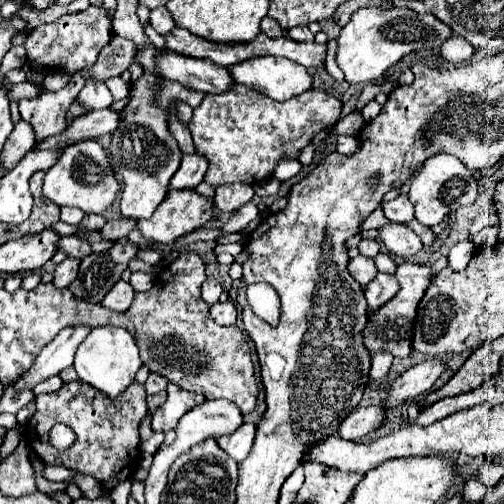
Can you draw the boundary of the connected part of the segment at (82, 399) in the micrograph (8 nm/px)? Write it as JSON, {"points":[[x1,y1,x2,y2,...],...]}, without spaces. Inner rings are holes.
{"points":[[68,382,60,390,36,396,36,414,28,420,28,442,32,450,42,458,44,464,60,464,68,468,78,468,88,476,100,476,104,488,114,488,118,482,126,480,134,466,140,462,138,452,138,428,148,414,144,386,134,382,126,392,110,398,86,382],[54,424,66,424,76,434,76,442,60,452,50,446,50,430]]}

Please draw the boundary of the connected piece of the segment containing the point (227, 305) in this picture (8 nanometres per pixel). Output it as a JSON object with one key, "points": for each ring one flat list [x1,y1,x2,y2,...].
{"points":[[216,302,210,306,210,316,218,324,226,326,226,324,236,324,238,312,236,312,236,306,232,302]]}

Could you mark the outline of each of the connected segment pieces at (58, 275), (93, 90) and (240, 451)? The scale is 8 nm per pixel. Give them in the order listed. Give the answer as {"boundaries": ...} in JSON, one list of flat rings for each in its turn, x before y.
{"boundaries":[[[66,258,62,264,56,266,54,270,54,284,58,284,58,288,66,288,70,286,70,282,76,278,78,274,78,264,80,260,74,260,74,258]],[[86,76,86,84,78,96,78,102,82,104,84,110,92,112,92,110,102,110,102,108,110,108,110,104,114,102,110,90,106,88,104,82,98,80,90,80,90,76]],[[244,422,236,432,228,436,220,436,218,446,224,452,228,452,228,456,232,456,236,462,242,462,250,454,250,448,254,444,254,434,256,434,256,424]]]}

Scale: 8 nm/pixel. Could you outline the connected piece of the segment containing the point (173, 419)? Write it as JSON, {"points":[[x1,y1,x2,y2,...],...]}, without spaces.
{"points":[[168,384,166,394,168,394,166,402,152,414,152,420,150,420,150,426,154,432,168,432,168,430,176,428,178,420,188,410,192,410,194,406,198,406,206,400,202,394,186,392,186,390,178,388,176,384]]}

